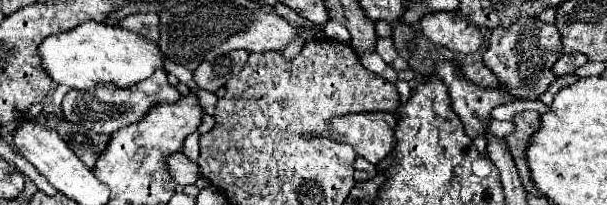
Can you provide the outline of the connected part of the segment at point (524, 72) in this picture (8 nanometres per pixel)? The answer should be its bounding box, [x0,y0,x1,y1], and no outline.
[483,17,561,101]

